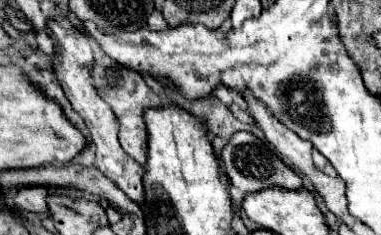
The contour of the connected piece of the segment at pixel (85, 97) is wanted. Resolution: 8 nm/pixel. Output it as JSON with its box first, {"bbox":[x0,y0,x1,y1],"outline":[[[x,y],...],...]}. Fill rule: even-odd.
{"bbox":[47,20,145,204],"outline":[[[49,20],[47,22],[49,30],[51,30],[51,38],[53,38],[53,44],[55,44],[55,50],[57,50],[57,68],[55,68],[55,74],[73,106],[73,110],[85,120],[87,128],[89,128],[89,134],[91,134],[91,142],[95,144],[97,148],[97,156],[95,156],[95,166],[113,182],[117,184],[133,202],[137,204],[143,204],[143,174],[145,174],[145,168],[135,162],[129,154],[123,152],[121,144],[119,144],[119,120],[115,118],[111,106],[107,106],[107,102],[95,92],[95,86],[93,86],[93,80],[91,80],[91,68],[93,68],[93,62],[95,62],[95,56],[93,56],[93,50],[89,46],[89,40],[85,34],[77,32],[75,28],[63,28],[61,24]]]}

